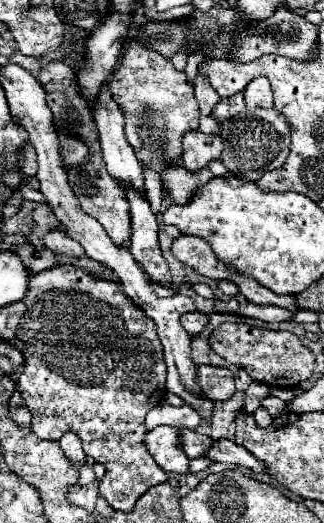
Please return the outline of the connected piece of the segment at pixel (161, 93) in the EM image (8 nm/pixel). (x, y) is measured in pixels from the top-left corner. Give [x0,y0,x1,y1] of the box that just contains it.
[109,38,199,174]

